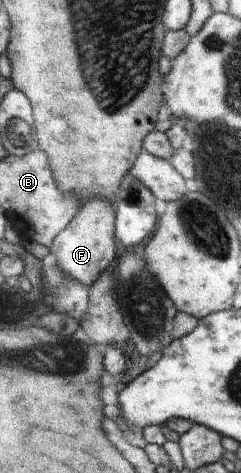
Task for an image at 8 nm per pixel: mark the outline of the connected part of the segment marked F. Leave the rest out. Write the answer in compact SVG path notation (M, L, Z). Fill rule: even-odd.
M91 198L78 209L75 217L62 229L51 242L50 253L55 256L56 264L71 277L77 278L88 286L99 279L101 273L115 259L115 220L116 209L111 201Z

